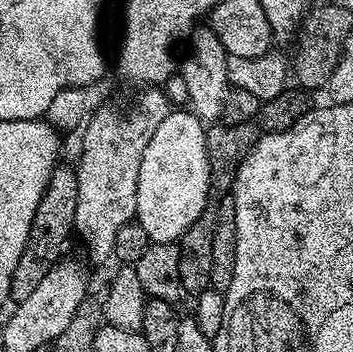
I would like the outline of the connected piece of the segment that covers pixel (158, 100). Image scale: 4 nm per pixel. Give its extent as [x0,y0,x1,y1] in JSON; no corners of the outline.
[73,85,172,263]

